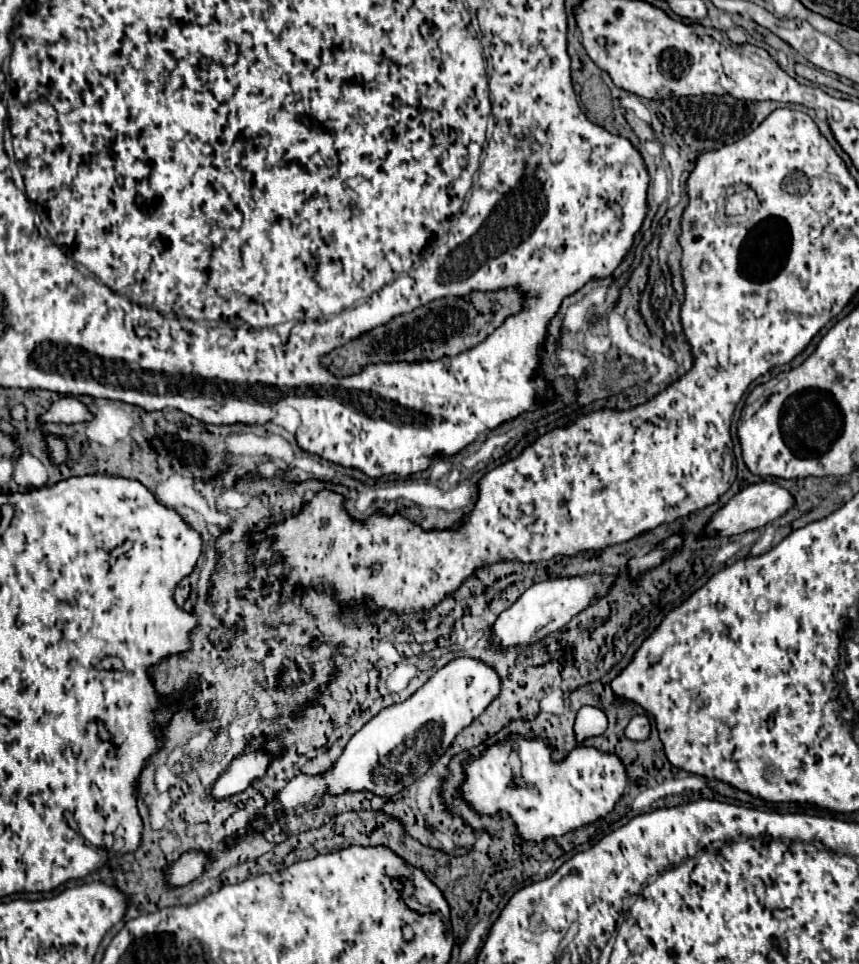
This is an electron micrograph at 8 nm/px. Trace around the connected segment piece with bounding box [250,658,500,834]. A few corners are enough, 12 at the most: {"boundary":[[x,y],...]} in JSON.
{"boundary":[[448,662],[350,738],[326,774],[300,774],[254,816],[324,796],[396,796],[486,710],[500,678]]}

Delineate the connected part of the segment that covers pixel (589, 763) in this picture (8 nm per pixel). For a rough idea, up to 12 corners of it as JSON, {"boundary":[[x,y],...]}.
{"boundary":[[516,736],[464,766],[480,814],[510,812],[524,840],[612,812],[614,754]]}

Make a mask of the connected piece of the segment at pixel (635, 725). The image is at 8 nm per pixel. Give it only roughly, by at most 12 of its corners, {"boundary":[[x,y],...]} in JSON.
{"boundary":[[634,716],[626,726],[626,738],[650,736],[648,716]]}

